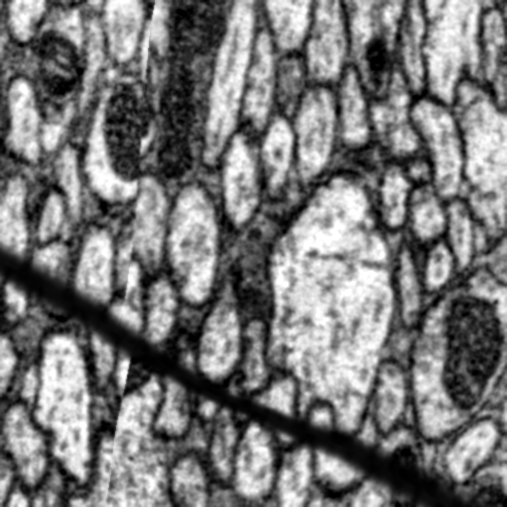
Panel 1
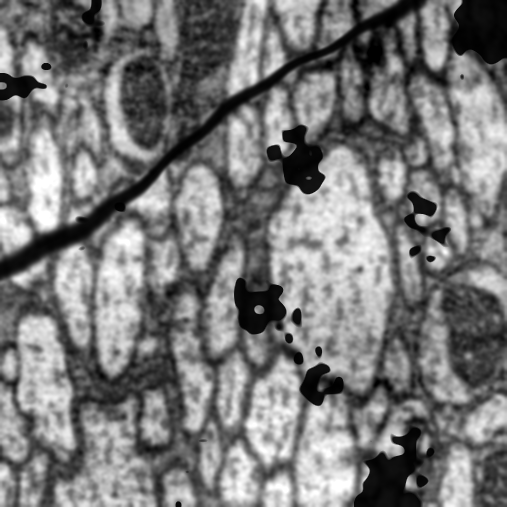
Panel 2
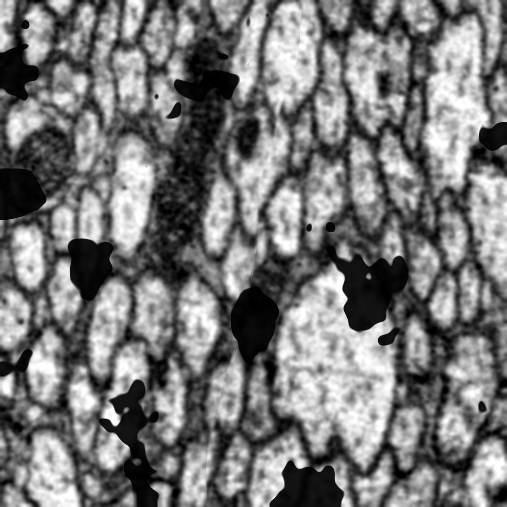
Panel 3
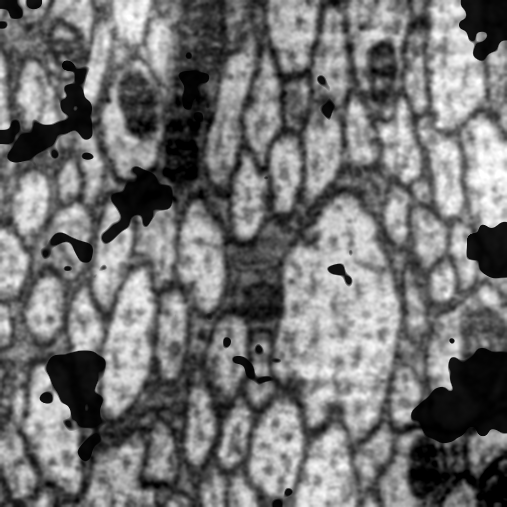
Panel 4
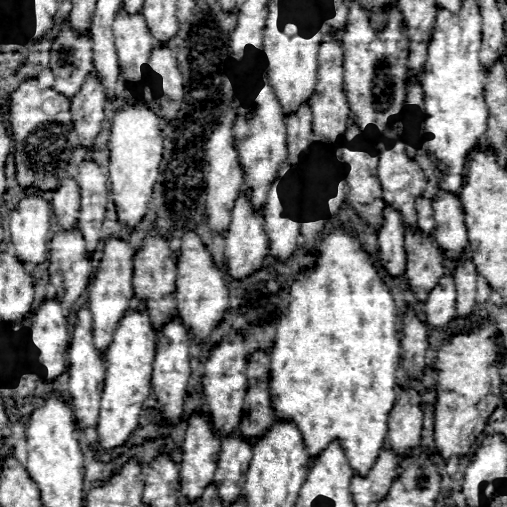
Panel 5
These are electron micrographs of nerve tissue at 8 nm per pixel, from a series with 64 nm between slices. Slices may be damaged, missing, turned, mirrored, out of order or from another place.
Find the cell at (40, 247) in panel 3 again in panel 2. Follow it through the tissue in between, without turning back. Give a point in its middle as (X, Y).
(45, 177)

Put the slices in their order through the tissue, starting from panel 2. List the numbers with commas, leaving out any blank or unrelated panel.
2, 1, 4, 5, 3

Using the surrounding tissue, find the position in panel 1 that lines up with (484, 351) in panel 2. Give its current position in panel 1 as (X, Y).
(477, 366)

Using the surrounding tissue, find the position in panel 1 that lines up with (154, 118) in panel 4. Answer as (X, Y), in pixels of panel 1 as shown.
(149, 112)

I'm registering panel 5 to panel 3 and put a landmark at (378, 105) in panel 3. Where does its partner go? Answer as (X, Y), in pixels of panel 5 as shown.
(376, 118)

